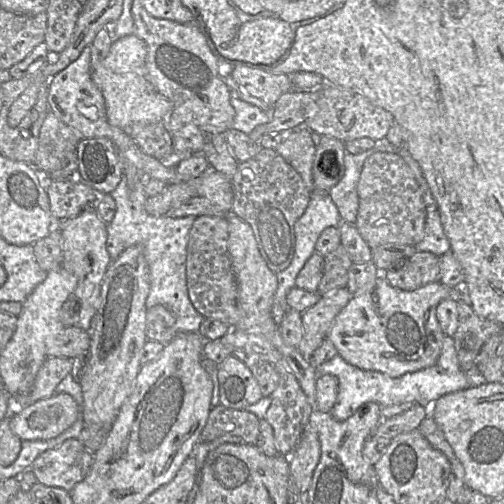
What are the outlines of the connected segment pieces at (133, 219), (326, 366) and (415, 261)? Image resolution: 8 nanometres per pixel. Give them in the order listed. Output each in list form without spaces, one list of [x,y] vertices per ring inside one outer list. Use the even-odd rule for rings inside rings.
[[[123,175],[117,187],[110,193],[116,203],[115,215],[107,224],[106,248],[112,262],[130,246],[139,246],[145,256],[150,276],[150,290],[146,308],[161,304],[169,309],[176,318],[176,330],[199,333],[203,317],[193,306],[187,288],[186,261],[189,233],[197,216],[173,217],[154,216],[145,210],[147,199],[144,183],[130,188]]]
[[[449,336],[443,338],[441,352],[435,365],[417,372],[406,373],[398,378],[391,378],[377,371],[362,370],[347,363],[338,354],[315,368],[315,371],[318,377],[329,374],[338,379],[338,395],[330,411],[337,421],[347,420],[364,404],[370,402],[377,403],[381,407],[413,402],[415,405],[431,408],[439,398],[446,394],[485,382],[476,369],[471,373],[466,373],[460,368],[453,337]]]
[[[416,251],[399,267],[393,267],[382,274],[392,287],[412,291],[439,282],[439,260],[438,256],[430,252]]]

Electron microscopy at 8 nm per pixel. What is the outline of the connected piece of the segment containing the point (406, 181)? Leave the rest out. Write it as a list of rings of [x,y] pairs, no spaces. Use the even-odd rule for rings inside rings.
[[[377,152],[368,157],[357,183],[358,212],[354,226],[370,249],[385,244],[415,246],[424,237],[425,205],[414,175],[396,153]]]

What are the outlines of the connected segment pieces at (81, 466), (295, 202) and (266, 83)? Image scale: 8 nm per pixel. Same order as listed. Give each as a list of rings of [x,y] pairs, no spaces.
[[[70,438],[60,446],[41,453],[30,469],[38,483],[68,492],[81,482],[92,466],[94,453],[78,439]]]
[[[262,148],[253,158],[240,162],[231,178],[234,194],[232,213],[247,222],[264,261],[275,274],[285,270],[295,252],[296,221],[312,197],[300,174],[275,149]]]
[[[235,66],[230,73],[242,92],[259,98],[271,107],[281,95],[293,90],[290,77],[283,73],[270,73],[247,66]]]

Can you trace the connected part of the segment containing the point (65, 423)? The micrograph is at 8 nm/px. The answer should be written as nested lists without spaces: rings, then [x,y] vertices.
[[[55,393],[30,405],[18,408],[9,416],[10,428],[21,440],[48,440],[68,429],[81,416],[81,406],[67,393]]]

